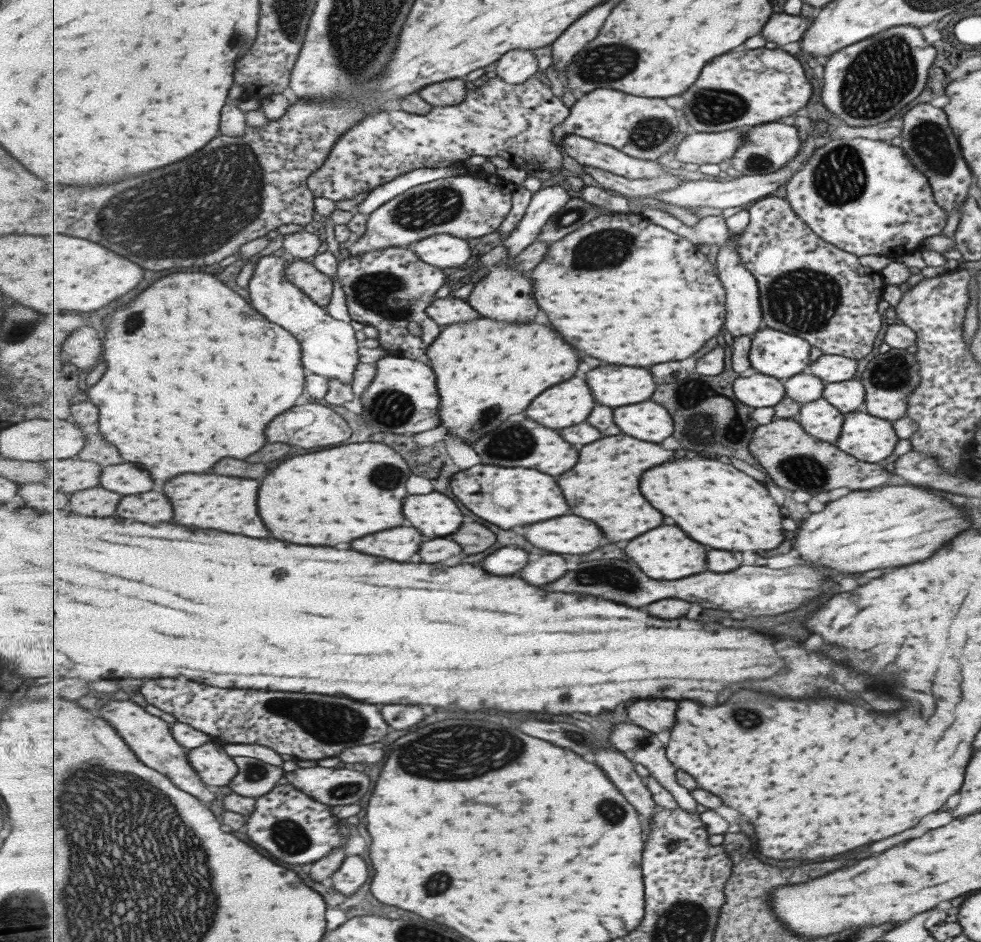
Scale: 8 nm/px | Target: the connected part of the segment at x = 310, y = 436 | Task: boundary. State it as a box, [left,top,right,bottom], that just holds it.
[267,403,353,448]

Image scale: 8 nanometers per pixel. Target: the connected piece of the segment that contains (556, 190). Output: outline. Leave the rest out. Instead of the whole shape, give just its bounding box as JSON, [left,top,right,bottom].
[502,185,571,260]

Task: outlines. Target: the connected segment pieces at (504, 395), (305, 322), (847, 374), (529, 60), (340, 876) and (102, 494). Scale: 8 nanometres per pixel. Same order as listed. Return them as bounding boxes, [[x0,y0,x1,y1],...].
[[428,317,581,445],[248,254,361,384],[807,354,857,383],[496,49,539,84],[331,855,371,896],[70,488,121,518]]

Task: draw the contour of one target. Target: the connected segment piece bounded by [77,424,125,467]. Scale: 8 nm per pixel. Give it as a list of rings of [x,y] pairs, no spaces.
[[[93,424],[85,427],[87,444],[77,458],[84,461],[93,461],[99,463],[103,467],[113,466],[113,464],[123,464],[125,460],[121,458],[119,450],[105,440],[105,436],[101,434],[99,426]]]

